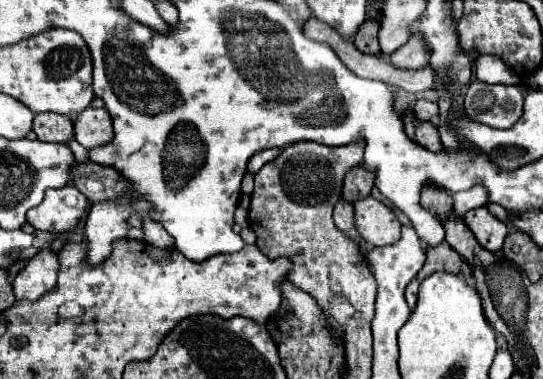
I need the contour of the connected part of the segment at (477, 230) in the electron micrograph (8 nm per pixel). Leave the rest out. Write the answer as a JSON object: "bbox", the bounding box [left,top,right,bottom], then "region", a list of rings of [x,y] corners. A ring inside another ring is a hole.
{"bbox":[465,206,507,252],"region":[[[487,206],[469,210],[465,214],[465,224],[477,238],[477,242],[487,248],[489,252],[499,252],[503,246],[503,240],[507,236],[507,226],[493,214],[489,214]]]}

